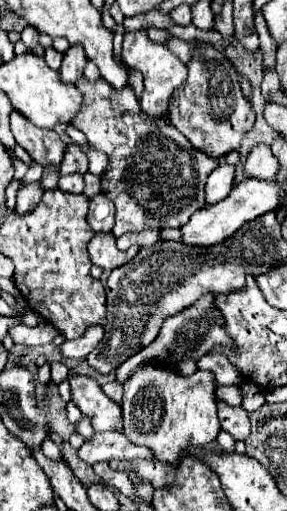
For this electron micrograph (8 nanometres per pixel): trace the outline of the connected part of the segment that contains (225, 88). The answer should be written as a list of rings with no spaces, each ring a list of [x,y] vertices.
[[[194,40],[196,48],[188,60],[188,78],[172,92],[170,98],[170,124],[178,128],[196,150],[220,158],[232,150],[238,150],[242,136],[254,126],[254,110],[244,98],[238,74],[232,62],[206,40]]]

